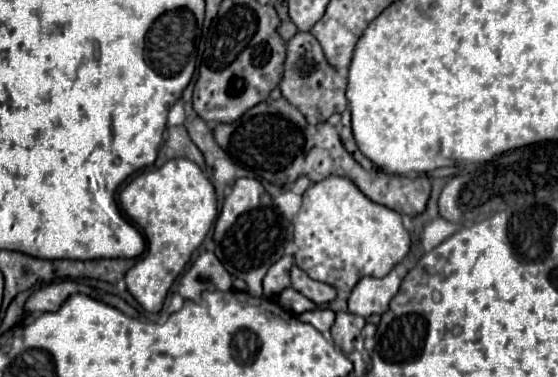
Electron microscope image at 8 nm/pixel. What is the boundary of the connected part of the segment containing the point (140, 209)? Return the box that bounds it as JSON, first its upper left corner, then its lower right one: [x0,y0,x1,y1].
[119,158,217,312]

